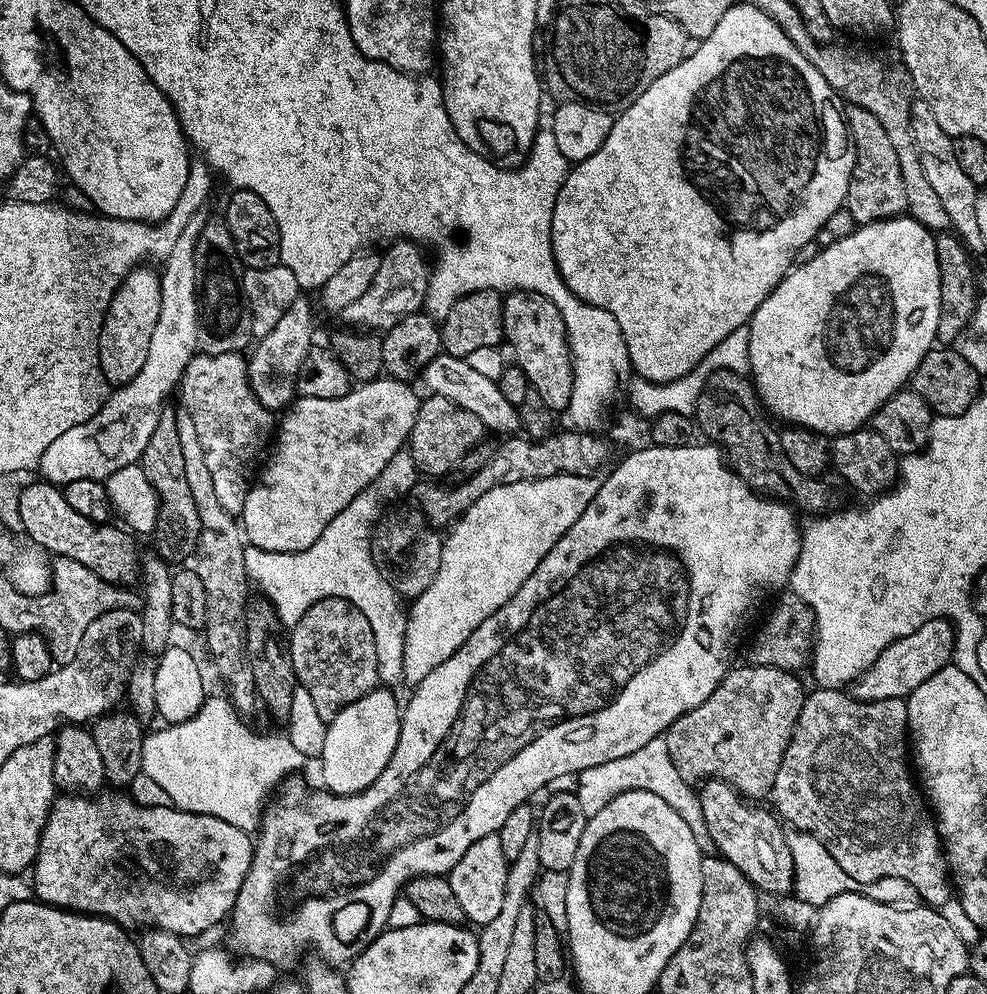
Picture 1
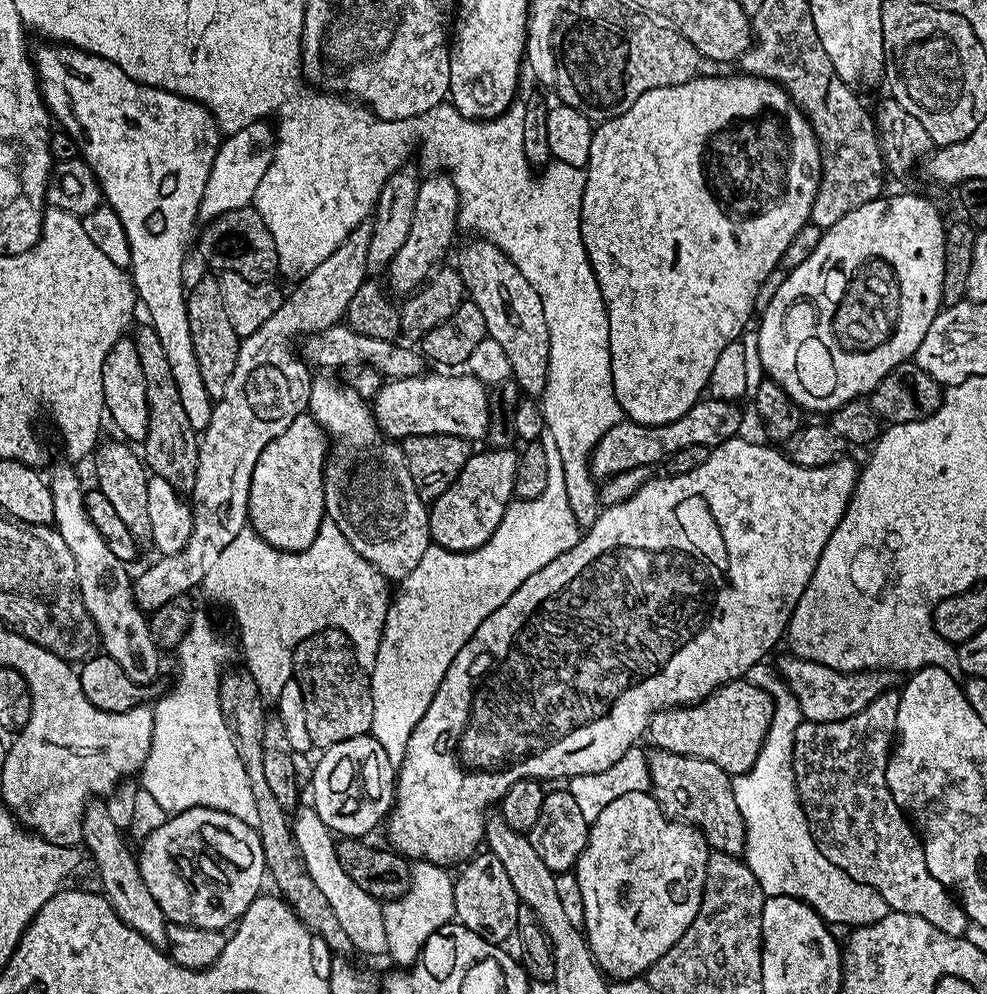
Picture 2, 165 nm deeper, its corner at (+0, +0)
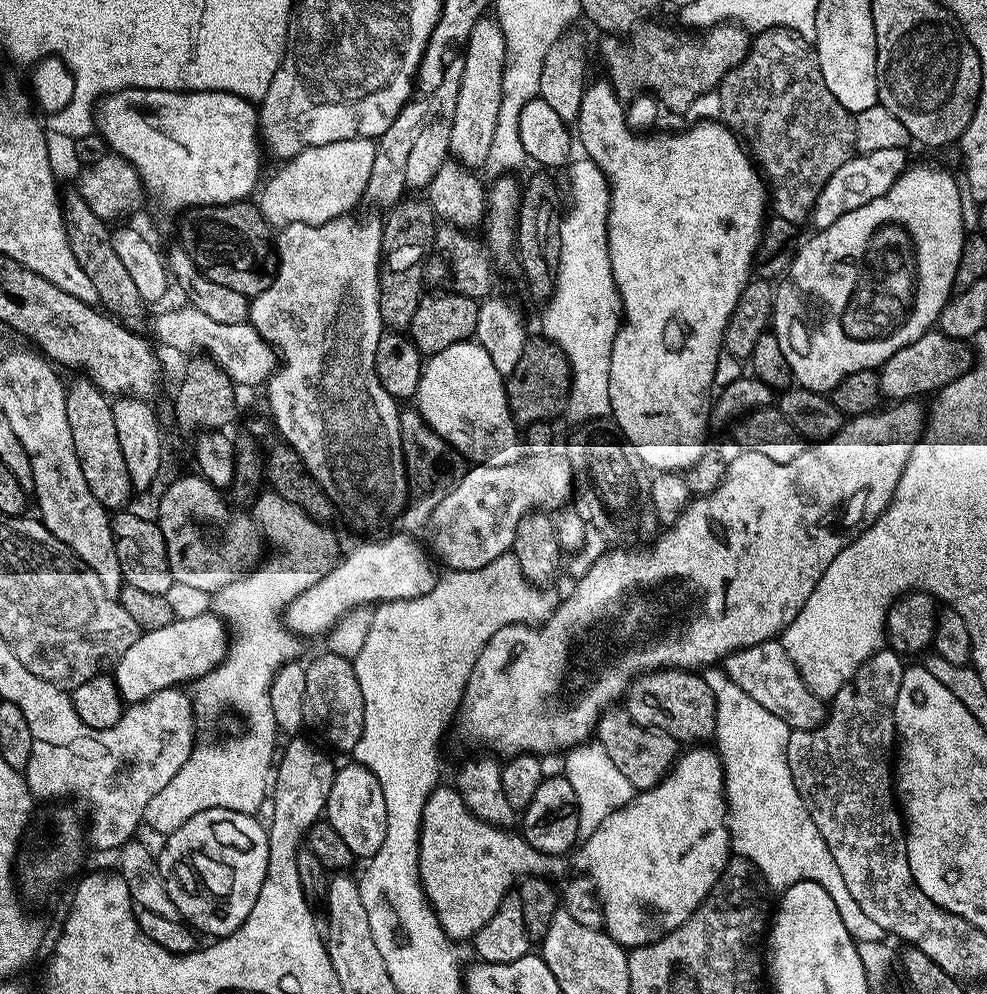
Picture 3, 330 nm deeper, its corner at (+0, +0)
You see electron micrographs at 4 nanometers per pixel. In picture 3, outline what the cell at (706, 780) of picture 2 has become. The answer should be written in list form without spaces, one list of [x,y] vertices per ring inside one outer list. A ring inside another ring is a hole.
[[[613,706],[600,715],[596,722],[595,739],[610,754],[614,766],[630,778],[633,789],[647,790],[659,784],[668,775],[678,755],[678,741],[664,732],[638,726],[623,707]]]

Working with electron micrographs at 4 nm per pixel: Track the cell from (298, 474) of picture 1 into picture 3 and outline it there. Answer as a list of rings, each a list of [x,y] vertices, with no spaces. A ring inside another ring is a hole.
[[[475,339],[463,340],[427,357],[414,408],[465,461],[498,466],[518,462],[522,457],[522,436],[510,414],[504,381],[505,377],[500,375],[498,366],[494,366],[482,346]],[[484,420],[488,420],[489,425],[484,424]]]

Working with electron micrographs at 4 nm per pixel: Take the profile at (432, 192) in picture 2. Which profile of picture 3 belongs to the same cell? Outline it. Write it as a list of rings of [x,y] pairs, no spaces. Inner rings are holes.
[[[485,14],[479,16],[474,22],[474,30],[470,30],[470,38],[468,39],[466,47],[462,52],[462,59],[464,61],[464,69],[462,70],[462,86],[458,86],[458,106],[454,109],[454,126],[450,129],[450,144],[448,151],[453,161],[459,162],[466,168],[473,170],[479,169],[479,164],[482,165],[487,161],[490,154],[490,146],[494,138],[494,126],[496,125],[496,118],[498,116],[498,106],[502,102],[502,74],[504,73],[504,61],[506,60],[506,38],[502,34],[502,26],[496,20],[495,15]]]

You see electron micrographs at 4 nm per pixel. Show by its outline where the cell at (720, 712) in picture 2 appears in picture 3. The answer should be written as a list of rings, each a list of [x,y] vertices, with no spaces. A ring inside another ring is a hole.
[[[662,668],[637,675],[622,700],[638,726],[655,729],[678,742],[708,742],[715,730],[715,698],[700,674],[683,668]]]

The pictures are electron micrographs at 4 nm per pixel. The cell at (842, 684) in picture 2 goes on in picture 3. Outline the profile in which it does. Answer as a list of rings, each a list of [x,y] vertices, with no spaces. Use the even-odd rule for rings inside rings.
[[[779,639],[740,648],[724,658],[722,667],[732,681],[766,710],[786,722],[791,731],[816,729],[827,719],[827,707],[823,699],[806,686],[800,677],[800,671],[785,654],[783,643]]]

